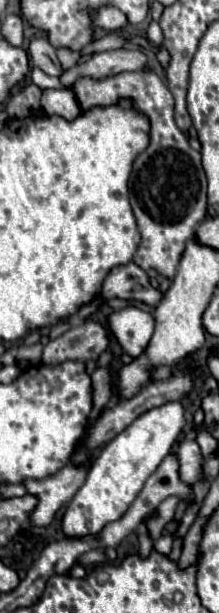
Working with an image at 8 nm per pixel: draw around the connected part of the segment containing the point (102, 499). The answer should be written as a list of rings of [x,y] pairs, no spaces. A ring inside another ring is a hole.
[[[170,402],[152,408],[138,416],[124,432],[108,442],[96,456],[88,470],[84,486],[76,492],[62,518],[62,532],[66,538],[96,536],[106,524],[124,516],[128,506],[140,494],[146,478],[158,468],[162,458],[172,450],[184,426],[184,408],[180,402]]]

